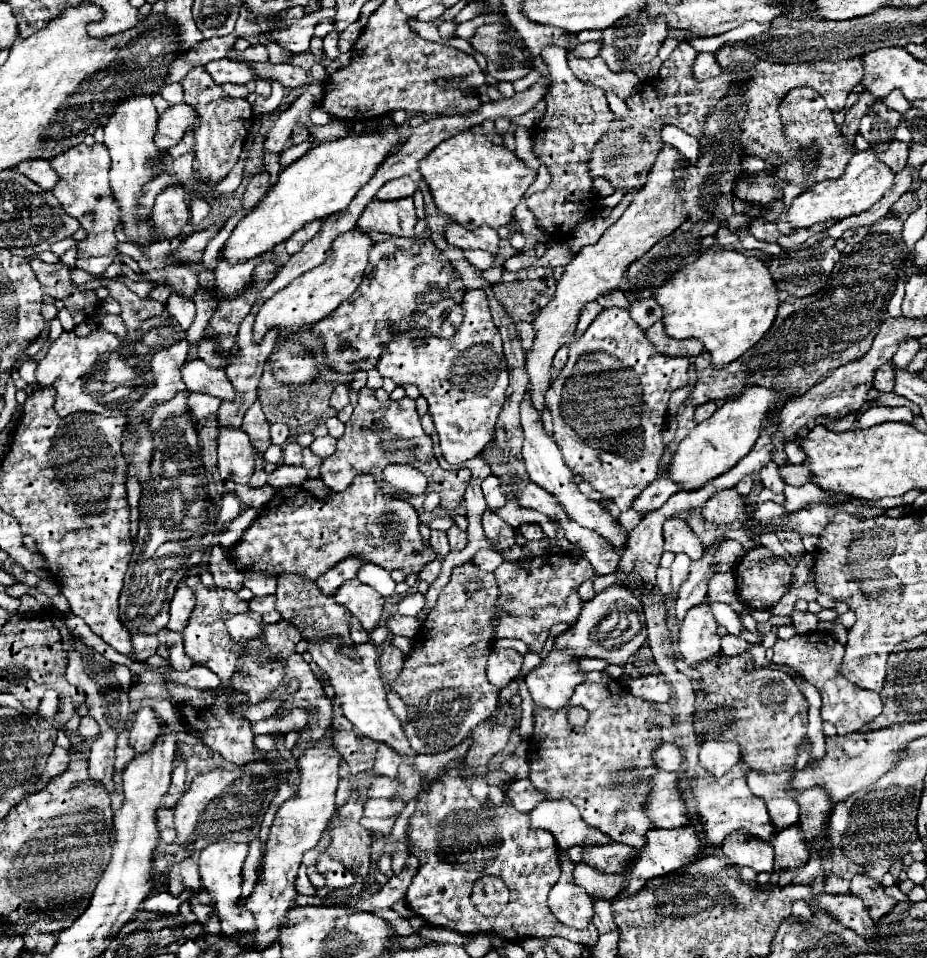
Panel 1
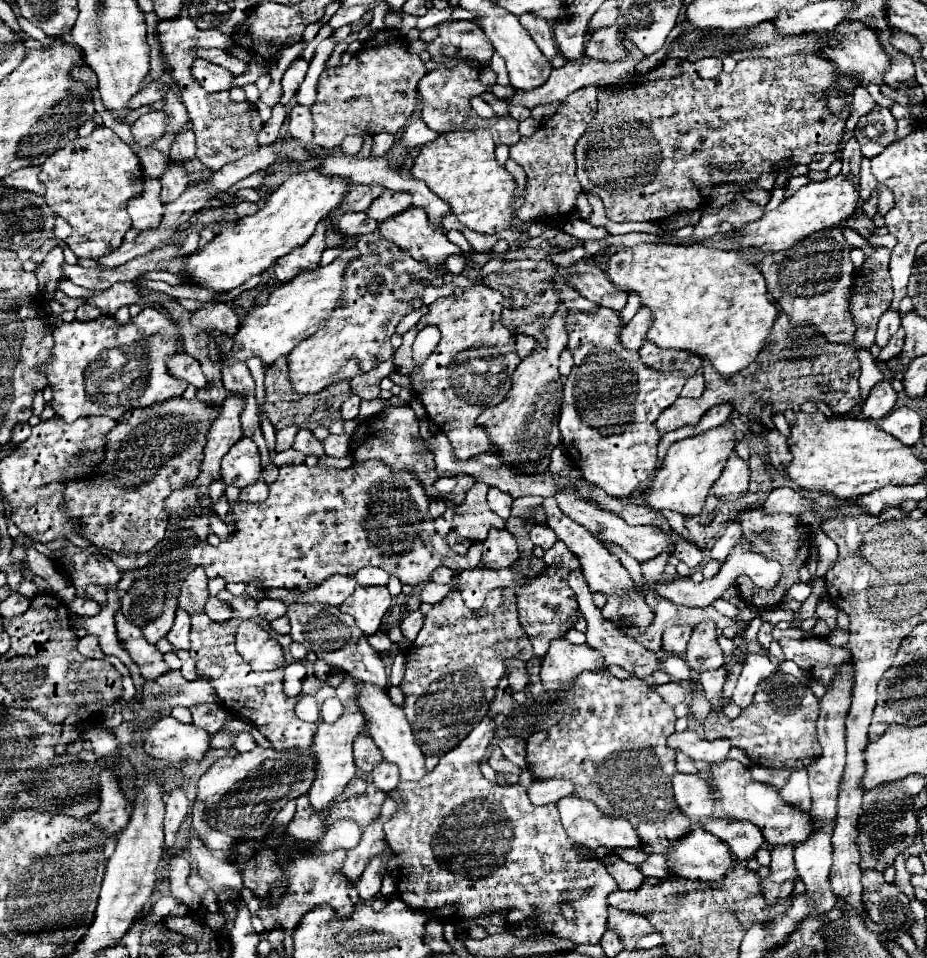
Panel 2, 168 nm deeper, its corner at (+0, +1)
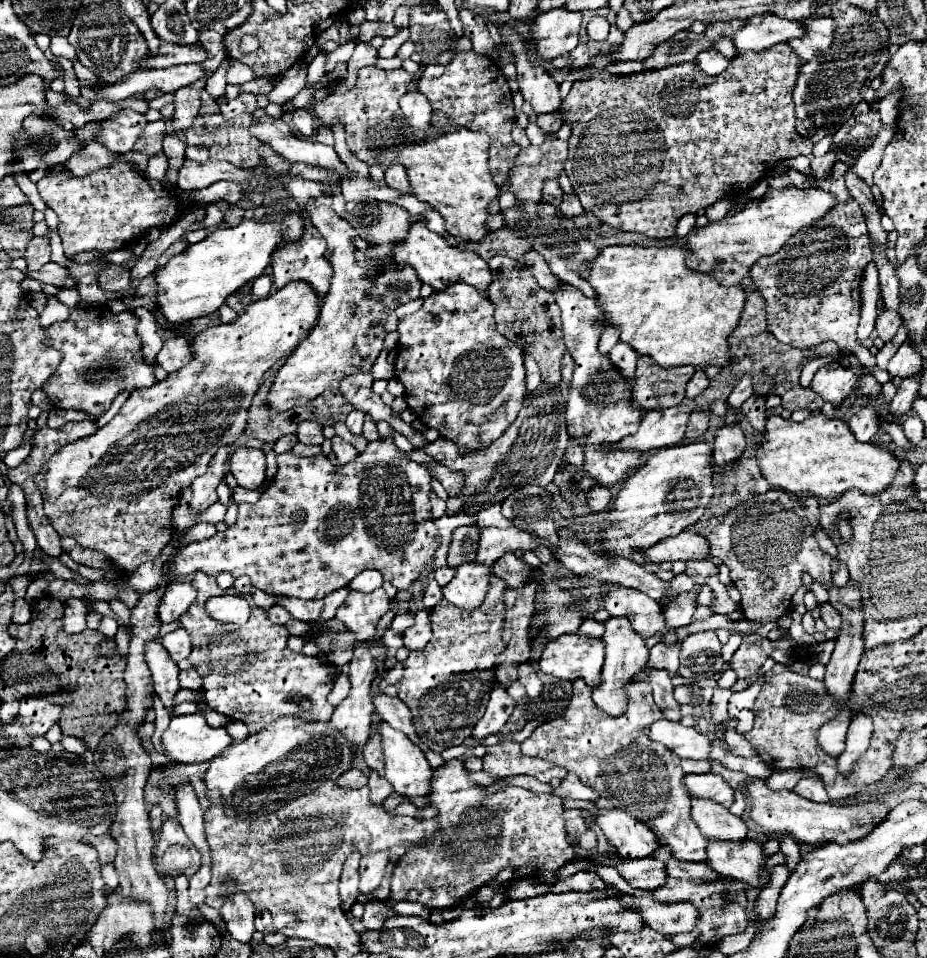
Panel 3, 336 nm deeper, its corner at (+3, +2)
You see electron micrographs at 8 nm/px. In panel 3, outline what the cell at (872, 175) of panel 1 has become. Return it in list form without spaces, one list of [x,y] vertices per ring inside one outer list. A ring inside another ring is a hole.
[[[767,189],[761,199],[749,201],[743,211],[727,215],[721,221],[707,223],[705,227],[697,227],[689,233],[687,249],[691,255],[687,257],[687,269],[713,275],[723,287],[739,285],[747,275],[751,265],[765,255],[775,255],[787,243],[799,227],[807,227],[807,223],[815,223],[819,215],[831,211],[831,203],[837,203],[835,195],[825,193],[821,189]]]

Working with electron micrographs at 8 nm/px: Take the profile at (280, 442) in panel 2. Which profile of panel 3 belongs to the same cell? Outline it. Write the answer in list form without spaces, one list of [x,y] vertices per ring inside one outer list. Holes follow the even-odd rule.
[[[285,435],[285,437],[277,439],[277,443],[275,443],[273,451],[279,455],[279,453],[285,453],[285,451],[291,451],[291,449],[293,449],[297,443],[299,443],[297,435]]]

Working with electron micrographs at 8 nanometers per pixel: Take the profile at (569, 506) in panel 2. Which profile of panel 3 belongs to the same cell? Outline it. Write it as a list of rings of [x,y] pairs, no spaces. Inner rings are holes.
[[[687,529],[671,539],[663,539],[657,547],[649,547],[643,551],[653,563],[663,561],[691,561],[691,559],[709,559],[709,541],[697,535],[693,529]]]

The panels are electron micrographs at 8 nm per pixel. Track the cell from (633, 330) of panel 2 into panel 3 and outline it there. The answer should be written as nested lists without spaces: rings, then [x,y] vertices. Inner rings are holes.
[[[619,343],[613,347],[613,351],[609,353],[611,365],[615,369],[619,369],[619,373],[625,379],[635,379],[635,363],[637,363],[637,355],[635,351],[631,351],[631,347],[627,347],[625,343]]]

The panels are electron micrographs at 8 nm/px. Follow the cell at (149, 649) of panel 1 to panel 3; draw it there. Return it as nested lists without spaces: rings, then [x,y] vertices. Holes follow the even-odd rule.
[[[175,581],[175,583],[171,583],[167,587],[165,597],[161,599],[161,605],[159,605],[161,623],[177,621],[187,611],[187,607],[195,601],[195,597],[197,597],[197,591],[191,585],[191,581]]]

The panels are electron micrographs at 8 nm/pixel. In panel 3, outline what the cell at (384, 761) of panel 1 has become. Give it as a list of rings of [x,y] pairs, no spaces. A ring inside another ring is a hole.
[[[371,771],[369,775],[369,789],[371,789],[371,803],[375,803],[377,807],[383,807],[383,801],[393,793],[391,783],[387,783],[385,777],[381,777],[377,771]]]

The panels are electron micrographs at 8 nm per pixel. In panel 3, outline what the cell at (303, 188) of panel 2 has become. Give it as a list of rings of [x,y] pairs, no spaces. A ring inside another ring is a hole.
[[[293,211],[293,213],[279,213],[273,219],[261,219],[261,221],[243,221],[237,227],[229,227],[229,229],[215,229],[213,233],[209,233],[201,243],[189,245],[183,253],[171,257],[167,261],[165,267],[155,271],[155,285],[157,285],[157,295],[155,295],[155,303],[159,307],[159,311],[163,313],[163,317],[171,323],[171,325],[181,325],[187,323],[191,319],[197,317],[205,317],[215,313],[229,295],[233,295],[241,285],[257,279],[263,269],[267,267],[271,253],[279,247],[281,239],[297,239],[303,233],[303,211]]]

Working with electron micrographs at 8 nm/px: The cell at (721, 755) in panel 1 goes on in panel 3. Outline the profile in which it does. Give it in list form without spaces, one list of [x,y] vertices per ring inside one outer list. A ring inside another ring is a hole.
[[[659,719],[645,729],[645,735],[657,743],[663,743],[681,759],[707,759],[711,741],[707,735],[695,731],[693,727],[683,727],[667,719]]]

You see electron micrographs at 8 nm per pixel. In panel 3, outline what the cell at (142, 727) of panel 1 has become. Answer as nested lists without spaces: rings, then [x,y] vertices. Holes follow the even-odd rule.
[[[175,715],[161,739],[175,763],[203,763],[233,743],[225,727],[211,727],[203,715]]]

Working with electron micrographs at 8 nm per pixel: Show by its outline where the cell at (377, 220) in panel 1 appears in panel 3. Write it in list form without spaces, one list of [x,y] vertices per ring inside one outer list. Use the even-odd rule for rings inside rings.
[[[425,223],[411,225],[409,235],[407,235],[407,243],[403,243],[403,247],[399,247],[399,251],[395,251],[395,263],[399,267],[411,265],[417,271],[419,281],[431,285],[435,291],[443,291],[453,283],[467,283],[467,285],[473,285],[481,295],[487,297],[487,289],[493,283],[487,261],[483,261],[473,251],[465,251],[465,249],[459,249],[459,247],[449,247],[449,243],[441,235],[431,233],[425,227]]]

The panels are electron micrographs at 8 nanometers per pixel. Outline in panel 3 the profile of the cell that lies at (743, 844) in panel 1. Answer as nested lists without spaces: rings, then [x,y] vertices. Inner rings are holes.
[[[691,797],[691,817],[709,841],[743,841],[747,839],[747,825],[741,817],[729,813],[713,799]]]

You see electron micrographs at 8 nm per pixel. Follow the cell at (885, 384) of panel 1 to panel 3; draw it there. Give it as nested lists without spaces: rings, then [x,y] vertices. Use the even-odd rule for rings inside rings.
[[[865,405],[863,409],[859,409],[851,419],[849,419],[849,427],[855,435],[857,441],[861,443],[869,443],[873,441],[873,437],[877,435],[879,431],[879,425],[877,425],[877,411],[873,405]]]

